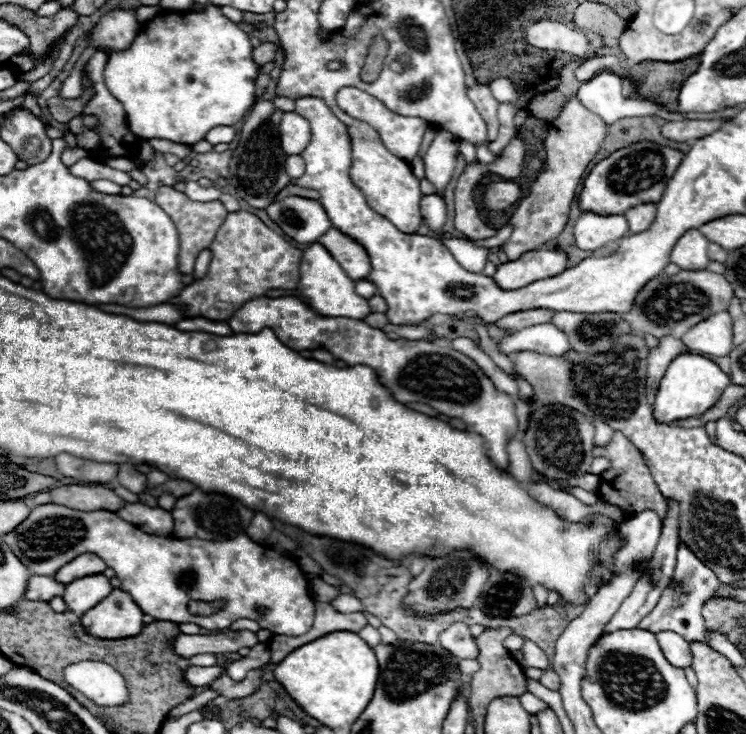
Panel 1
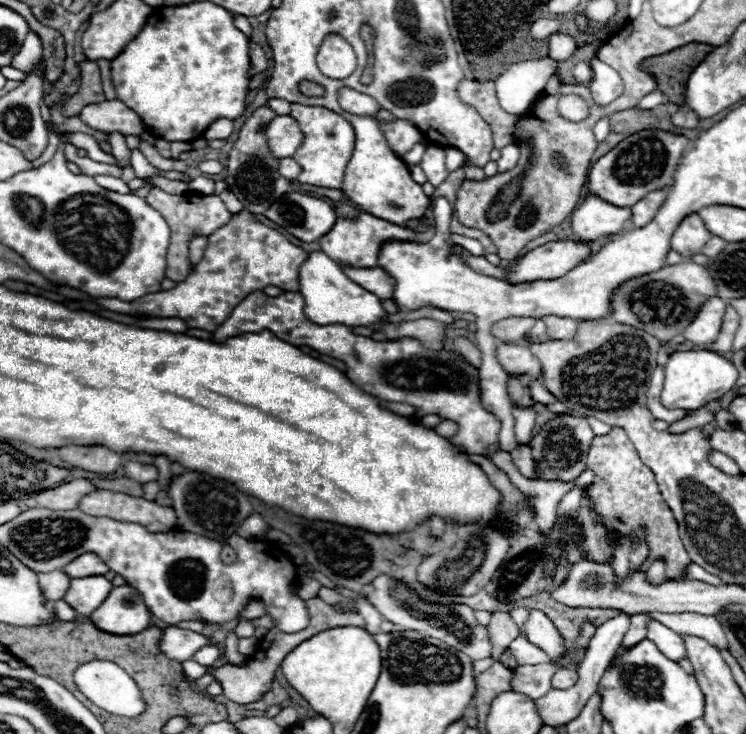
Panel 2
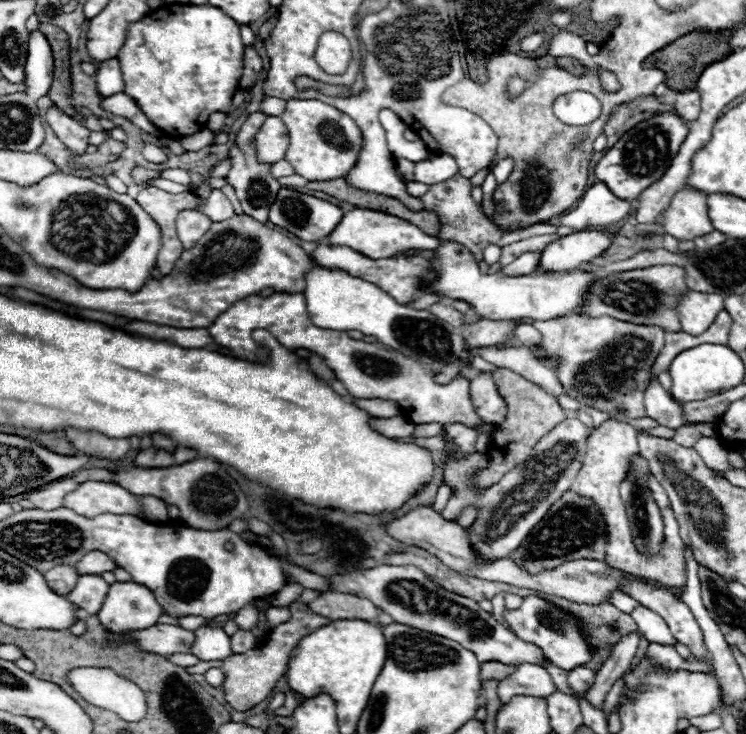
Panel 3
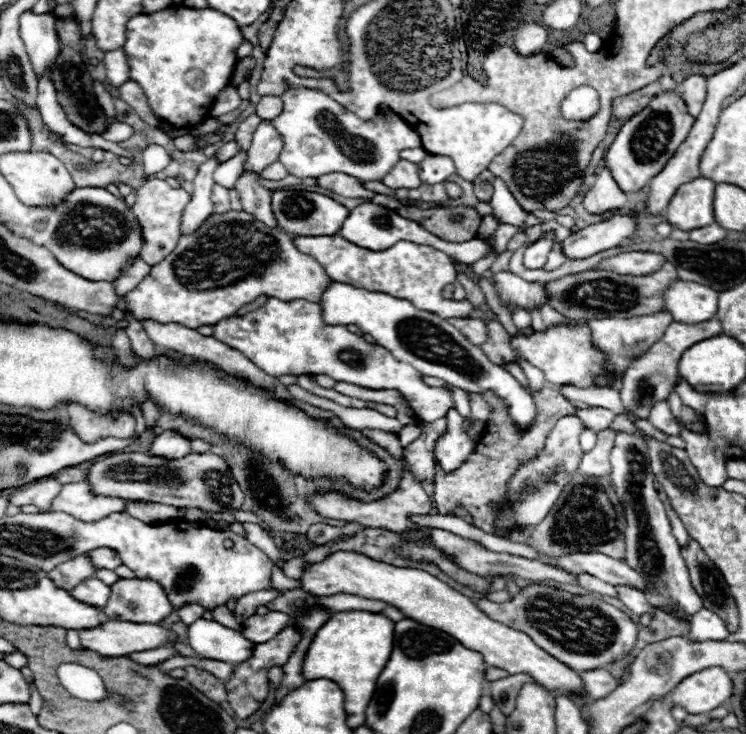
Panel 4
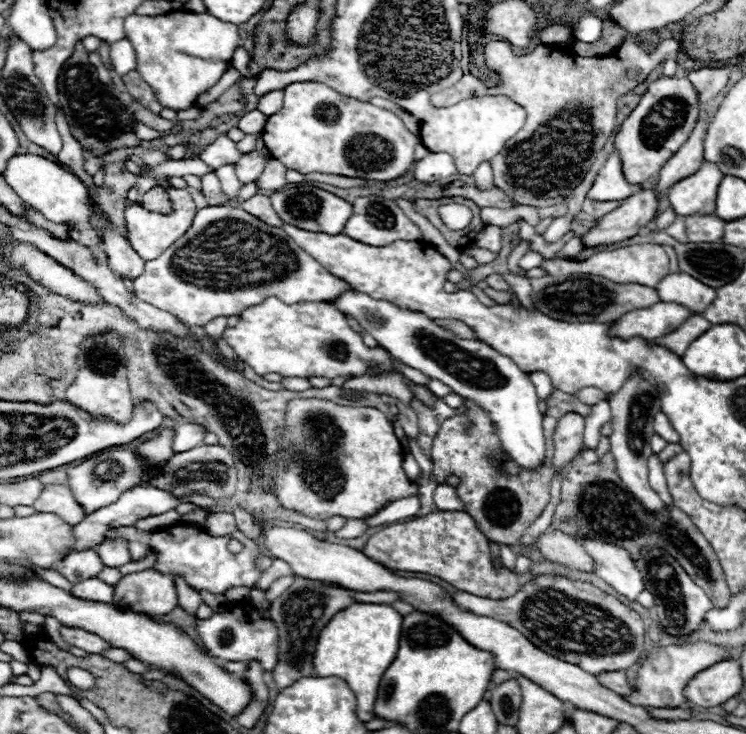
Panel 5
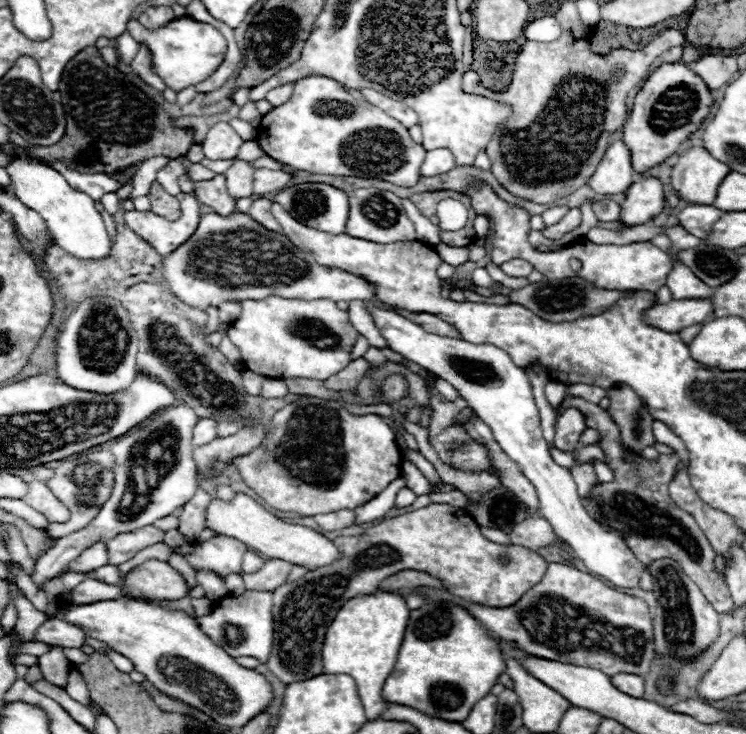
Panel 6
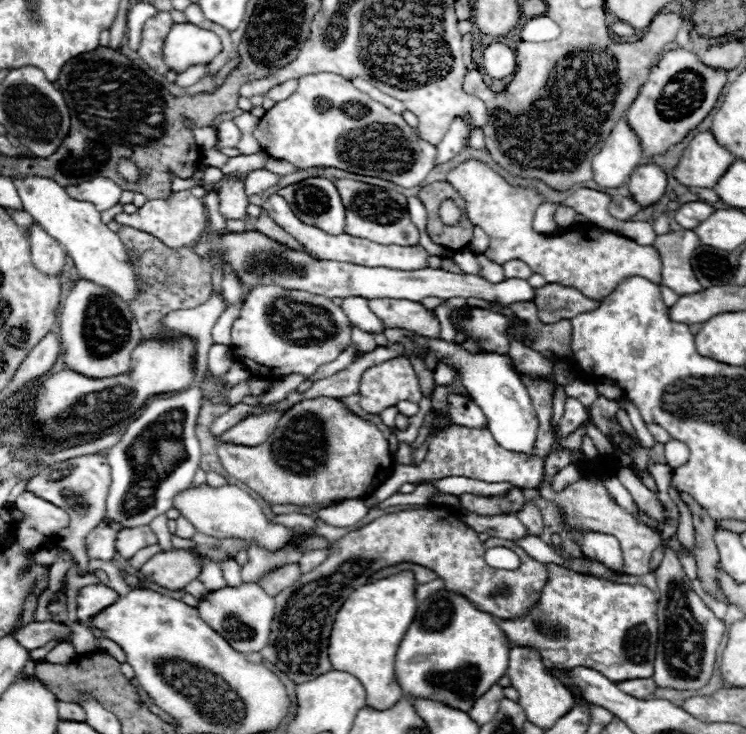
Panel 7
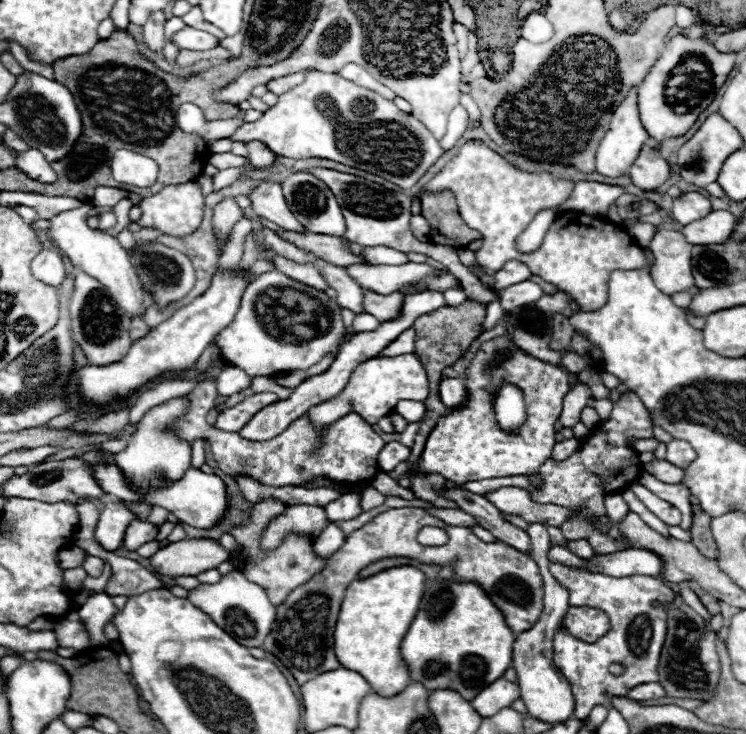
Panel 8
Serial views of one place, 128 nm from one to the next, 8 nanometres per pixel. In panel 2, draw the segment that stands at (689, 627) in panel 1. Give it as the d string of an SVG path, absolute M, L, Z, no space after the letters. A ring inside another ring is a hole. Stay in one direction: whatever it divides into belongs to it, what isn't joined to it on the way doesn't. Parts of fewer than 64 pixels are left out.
M690 564L690 568L688 568L688 572L684 574L684 578L702 580L702 582L706 582L706 584L712 584L712 586L720 586L720 584L724 584L720 578L716 578L716 576L708 574L708 572L704 572L704 568L700 568L698 564ZM634 614L632 616L632 624L628 628L628 632L624 634L624 640L620 644L620 648L632 648L632 644L638 644L640 640L646 638L646 624L650 622L652 618L646 616L646 614Z

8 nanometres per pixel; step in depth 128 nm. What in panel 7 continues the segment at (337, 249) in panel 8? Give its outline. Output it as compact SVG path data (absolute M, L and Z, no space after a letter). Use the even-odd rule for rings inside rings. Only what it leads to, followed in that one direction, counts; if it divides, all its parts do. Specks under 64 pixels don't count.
M262 210L262 216L254 222L254 226L258 232L264 232L264 236L272 236L272 240L280 240L280 244L288 244L288 248L296 248L296 250L306 252L306 248L300 246L292 236L288 236L288 232L284 232L264 210Z

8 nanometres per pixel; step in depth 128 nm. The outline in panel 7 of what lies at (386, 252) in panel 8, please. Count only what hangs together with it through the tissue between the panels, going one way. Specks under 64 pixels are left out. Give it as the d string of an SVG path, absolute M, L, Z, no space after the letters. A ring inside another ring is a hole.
M272 194L270 198L266 198L262 208L268 212L268 216L272 216L272 220L276 220L276 224L280 224L290 236L294 236L300 244L304 244L310 252L314 252L322 260L338 260L338 262L350 262L350 264L362 264L362 266L388 266L388 268L400 268L400 270L416 270L416 268L428 266L426 264L428 252L422 246L394 246L394 244L384 246L364 238L352 238L346 233L336 236L326 234L314 226L308 226L296 218L296 214L290 210L290 206L280 194Z

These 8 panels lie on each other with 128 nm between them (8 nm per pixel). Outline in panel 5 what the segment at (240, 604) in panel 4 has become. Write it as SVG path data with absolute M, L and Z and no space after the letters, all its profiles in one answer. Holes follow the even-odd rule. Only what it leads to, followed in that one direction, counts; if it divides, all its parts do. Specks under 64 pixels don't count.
M284 576L284 578L278 578L278 580L270 586L270 590L266 590L266 592L264 592L264 594L266 594L266 598L268 598L268 600L274 600L274 598L282 596L282 594L284 594L284 590L294 582L294 578L296 578L296 576Z

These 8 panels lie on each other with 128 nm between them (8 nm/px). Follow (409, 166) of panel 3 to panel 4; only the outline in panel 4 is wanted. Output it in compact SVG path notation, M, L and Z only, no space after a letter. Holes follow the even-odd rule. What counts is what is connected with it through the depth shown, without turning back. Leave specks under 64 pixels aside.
M400 160L382 180L384 186L388 186L390 190L398 190L398 188L416 188L420 186L418 180L418 172L416 172L416 164L408 162L408 160Z

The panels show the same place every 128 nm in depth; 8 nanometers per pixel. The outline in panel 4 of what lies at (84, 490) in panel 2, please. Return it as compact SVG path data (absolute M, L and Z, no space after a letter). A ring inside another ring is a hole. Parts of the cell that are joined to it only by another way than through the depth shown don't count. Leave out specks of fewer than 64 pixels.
M42 478L42 480L36 480L32 484L26 484L24 488L14 488L10 494L8 494L8 502L12 506L26 506L26 504L32 504L32 506L38 506L42 510L50 508L52 504L52 498L60 492L60 484L56 480L50 480L50 478Z

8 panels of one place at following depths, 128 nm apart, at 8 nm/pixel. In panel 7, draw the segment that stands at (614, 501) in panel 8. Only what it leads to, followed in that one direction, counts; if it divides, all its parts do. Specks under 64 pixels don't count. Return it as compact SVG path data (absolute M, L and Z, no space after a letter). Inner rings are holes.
M568 528L570 536L578 542L580 550L584 556L594 558L604 562L608 568L614 570L622 570L624 568L624 560L622 560L622 552L620 552L620 544L614 536L610 534L600 534L600 532L586 532L586 534L578 534L576 530Z

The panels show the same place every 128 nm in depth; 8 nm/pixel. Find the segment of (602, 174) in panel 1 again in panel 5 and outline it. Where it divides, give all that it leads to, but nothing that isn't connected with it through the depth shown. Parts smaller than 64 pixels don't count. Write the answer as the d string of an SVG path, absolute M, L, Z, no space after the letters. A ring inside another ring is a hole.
M662 76L654 80L642 94L640 104L632 110L632 114L624 120L620 132L616 134L614 144L622 156L626 180L630 180L630 184L642 184L650 176L658 174L666 160L672 158L678 148L686 142L698 122L698 116L698 92L686 76Z

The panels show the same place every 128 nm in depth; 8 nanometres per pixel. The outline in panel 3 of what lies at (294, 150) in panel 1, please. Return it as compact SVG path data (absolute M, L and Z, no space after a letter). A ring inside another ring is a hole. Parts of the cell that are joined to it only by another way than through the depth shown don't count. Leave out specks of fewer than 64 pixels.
M278 116L264 120L260 132L256 134L256 156L264 160L264 164L274 164L286 156L290 146L288 130Z

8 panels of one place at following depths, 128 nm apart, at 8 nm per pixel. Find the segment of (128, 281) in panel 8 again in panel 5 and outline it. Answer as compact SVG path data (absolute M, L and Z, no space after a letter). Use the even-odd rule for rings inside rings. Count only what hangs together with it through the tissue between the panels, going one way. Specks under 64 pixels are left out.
M16 154L8 160L4 178L8 186L32 208L40 210L40 214L46 220L52 220L56 224L68 224L70 238L82 246L94 248L100 244L100 238L96 230L90 224L92 216L92 198L86 190L86 186L72 174L56 166L54 162L36 156L36 154Z

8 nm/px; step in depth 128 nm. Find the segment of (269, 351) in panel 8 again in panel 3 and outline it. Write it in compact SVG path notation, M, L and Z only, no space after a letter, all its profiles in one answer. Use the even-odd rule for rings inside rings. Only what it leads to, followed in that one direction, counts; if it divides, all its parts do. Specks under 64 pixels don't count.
M274 292L268 298L260 298L260 296L250 296L244 298L240 302L236 302L232 308L228 308L224 314L220 314L216 318L216 322L208 328L212 340L218 346L224 346L232 352L236 352L240 358L250 360L250 362L258 362L264 364L268 362L268 348L264 344L256 344L252 336L252 330L268 330L284 348L296 352L300 348L316 354L320 360L326 362L326 366L336 374L336 378L340 378L346 386L346 390L350 392L350 396L354 398L382 398L382 400L394 400L402 406L404 414L408 416L410 422L414 424L430 424L430 422L438 422L438 424L446 424L446 422L462 422L466 426L474 426L480 420L480 416L474 412L474 406L470 402L470 380L468 378L454 378L450 384L434 384L434 374L428 366L418 364L416 360L402 356L400 352L384 346L384 344L366 344L362 340L352 340L346 332L340 330L326 330L326 328L318 328L312 324L308 310L306 310L306 300L302 294L278 294Z

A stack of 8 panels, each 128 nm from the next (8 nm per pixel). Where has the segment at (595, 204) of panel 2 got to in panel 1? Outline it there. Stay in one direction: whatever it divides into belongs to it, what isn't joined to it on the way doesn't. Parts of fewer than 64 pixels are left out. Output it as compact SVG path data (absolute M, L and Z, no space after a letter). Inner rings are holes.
M582 212L574 226L576 246L582 250L596 250L628 234L628 220L620 216L602 216L596 212Z

